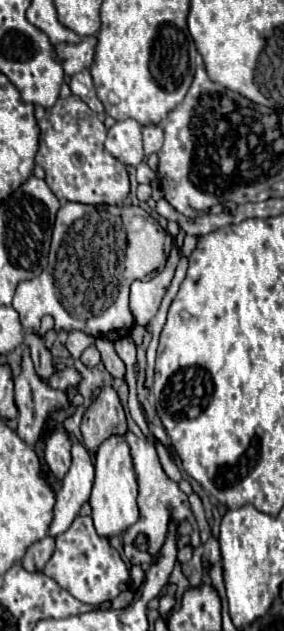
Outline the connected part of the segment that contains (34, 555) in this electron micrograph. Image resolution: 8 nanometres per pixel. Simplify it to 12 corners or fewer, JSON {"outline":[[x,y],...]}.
{"outline":[[49,535],[27,549],[25,571],[43,571],[55,549]]}

